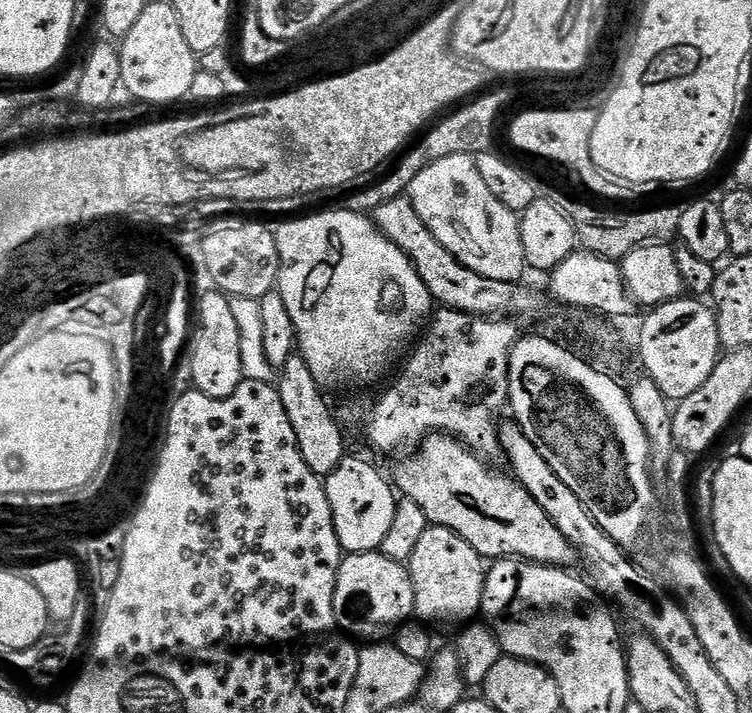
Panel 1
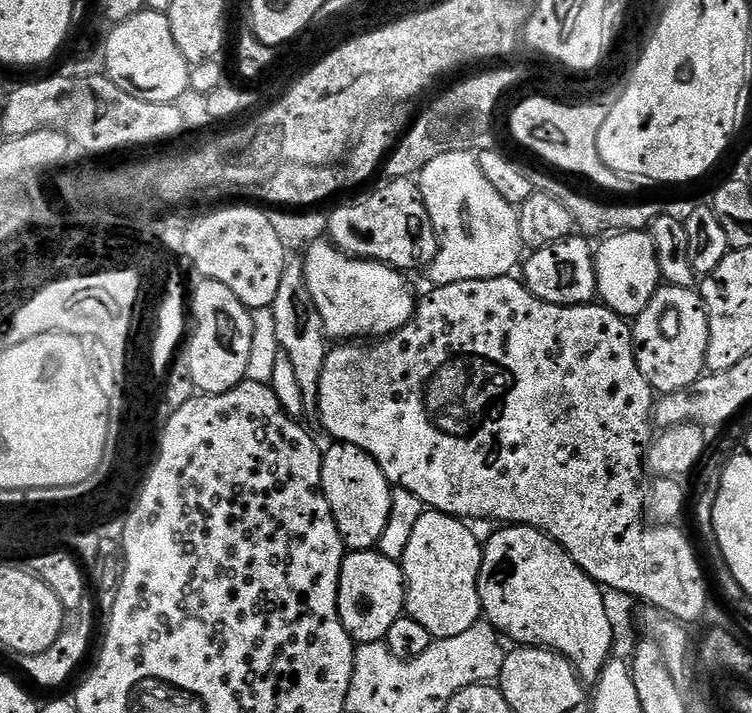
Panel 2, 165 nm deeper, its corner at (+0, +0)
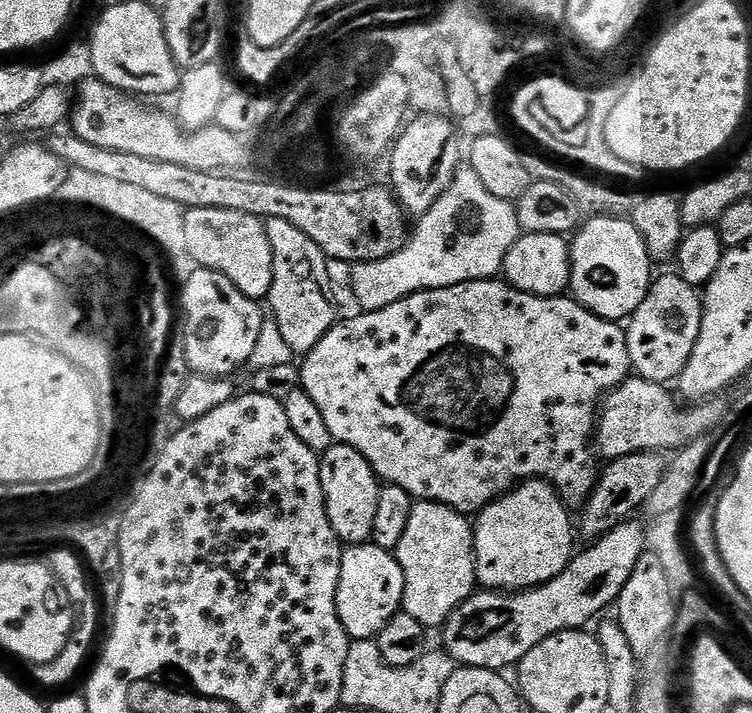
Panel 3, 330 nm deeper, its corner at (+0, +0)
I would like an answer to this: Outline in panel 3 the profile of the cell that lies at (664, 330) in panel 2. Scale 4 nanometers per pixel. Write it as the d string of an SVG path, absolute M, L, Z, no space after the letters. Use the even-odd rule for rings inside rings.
M679 274L671 275L664 276L661 280L660 277L653 279L652 289L646 294L642 306L638 306L638 310L626 324L628 353L635 375L641 376L643 380L662 385L667 385L668 380L675 381L686 366L686 362L694 350L694 342L698 342L700 323L704 317L701 293L690 287Z

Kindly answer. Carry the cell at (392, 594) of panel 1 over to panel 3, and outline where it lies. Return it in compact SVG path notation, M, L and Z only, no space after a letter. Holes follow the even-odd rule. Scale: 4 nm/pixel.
M374 543L353 544L344 548L344 557L340 567L340 581L336 595L338 618L352 640L370 640L380 635L380 632L401 611L404 603L404 575L402 566L393 553L382 550Z

